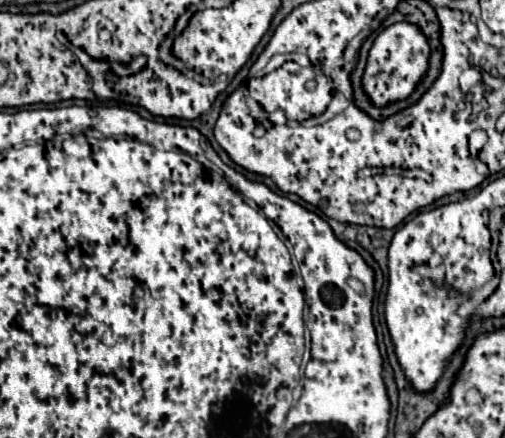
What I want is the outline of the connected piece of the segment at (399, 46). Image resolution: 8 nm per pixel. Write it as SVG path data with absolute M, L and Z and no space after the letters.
M399 21L393 23L391 27L385 27L369 49L365 73L361 77L361 85L369 101L379 109L389 103L405 101L415 91L417 83L421 83L421 79L427 75L429 55L431 55L431 47L427 43L427 37L417 25Z

